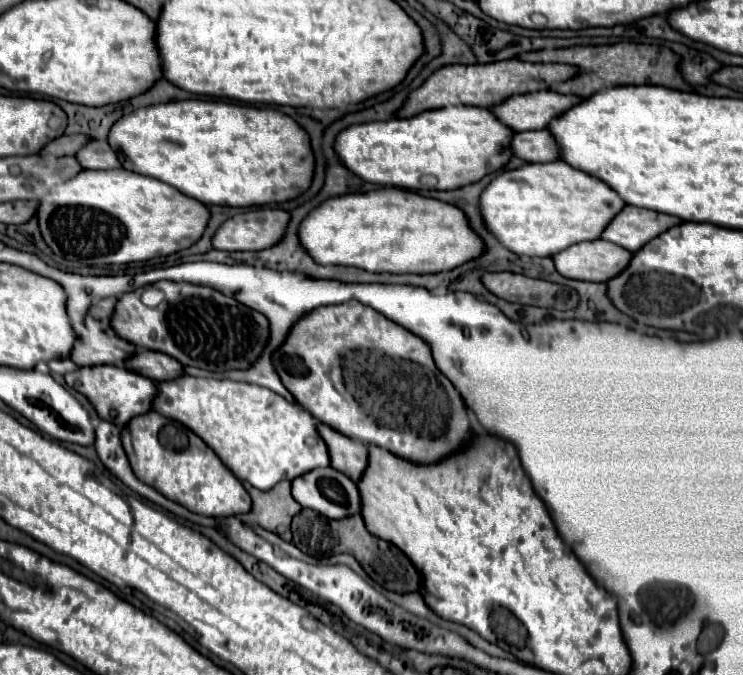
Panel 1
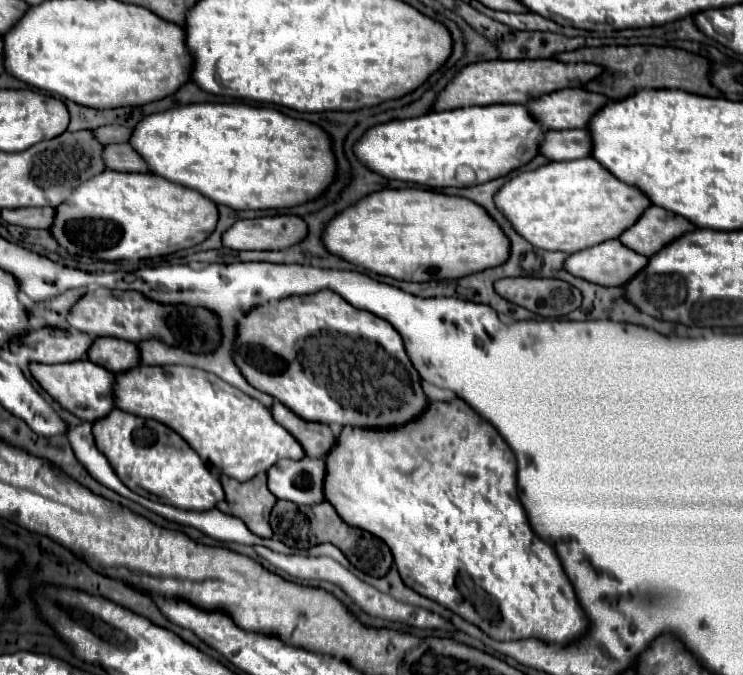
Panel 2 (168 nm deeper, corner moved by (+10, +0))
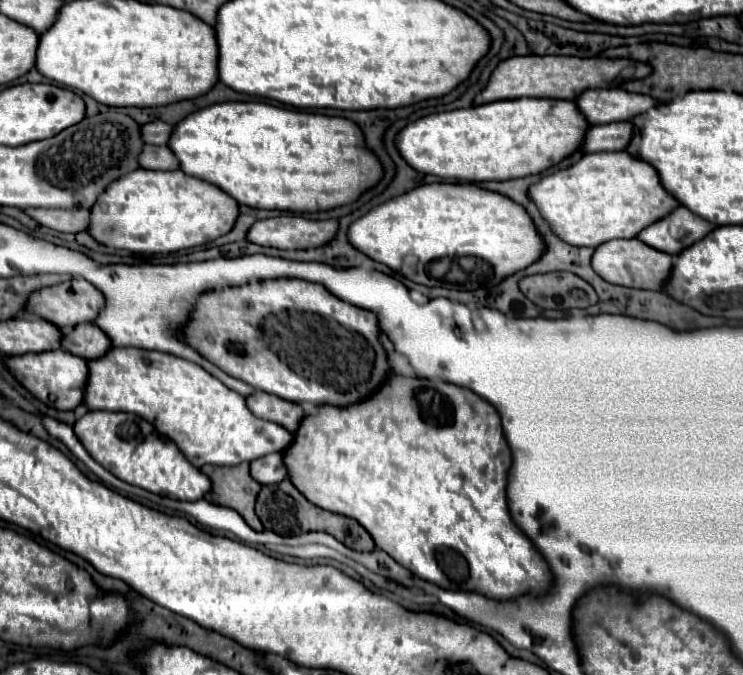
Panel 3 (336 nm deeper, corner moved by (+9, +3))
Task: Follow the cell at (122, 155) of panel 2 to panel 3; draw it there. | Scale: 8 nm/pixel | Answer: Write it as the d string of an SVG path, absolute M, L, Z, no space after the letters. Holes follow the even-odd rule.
M146 145L146 149L142 151L140 161L142 161L144 169L174 171L180 165L178 159L176 159L176 155L168 147L154 147L154 145Z

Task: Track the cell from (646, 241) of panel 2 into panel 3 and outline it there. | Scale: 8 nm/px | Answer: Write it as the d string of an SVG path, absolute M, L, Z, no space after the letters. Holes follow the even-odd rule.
M680 207L666 215L664 219L656 221L654 225L646 227L638 235L638 239L664 253L680 253L686 247L694 245L694 241L704 239L716 227L718 227L716 223L698 217L686 207Z

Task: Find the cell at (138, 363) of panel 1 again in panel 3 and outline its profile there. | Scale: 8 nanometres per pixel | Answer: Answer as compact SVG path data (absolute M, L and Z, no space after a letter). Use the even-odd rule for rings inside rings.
M78 323L70 333L62 333L60 347L90 361L106 353L106 349L110 349L110 341L94 323Z

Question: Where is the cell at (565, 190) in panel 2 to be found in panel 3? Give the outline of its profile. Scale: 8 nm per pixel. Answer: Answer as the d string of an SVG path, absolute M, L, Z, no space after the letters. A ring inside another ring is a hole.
M626 151L584 153L572 167L550 173L532 185L530 197L550 221L554 233L578 247L598 247L612 239L634 239L642 229L680 207L664 189L658 171L648 161Z

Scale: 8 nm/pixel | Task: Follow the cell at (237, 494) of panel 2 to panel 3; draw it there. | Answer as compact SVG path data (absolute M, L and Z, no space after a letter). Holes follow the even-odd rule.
M204 465L202 471L212 481L212 501L238 511L254 531L262 531L262 523L254 513L254 495L258 495L258 483L250 477L248 465Z

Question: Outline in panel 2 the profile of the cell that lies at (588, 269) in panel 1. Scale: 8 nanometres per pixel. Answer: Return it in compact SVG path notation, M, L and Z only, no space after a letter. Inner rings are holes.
M605 240L597 246L569 254L565 270L599 286L621 286L633 272L645 266L645 256L621 246L619 240Z

